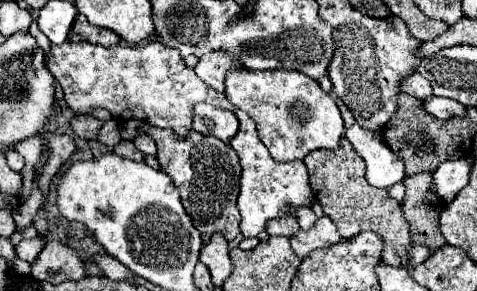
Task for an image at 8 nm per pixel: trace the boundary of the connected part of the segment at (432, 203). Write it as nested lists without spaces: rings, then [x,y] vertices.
[[[421,172],[415,176],[407,176],[403,180],[407,188],[403,212],[411,226],[411,242],[425,244],[437,250],[445,244],[445,238],[439,230],[439,214],[445,208],[445,204],[435,194],[435,190],[431,190],[431,182],[433,182],[431,172]]]

